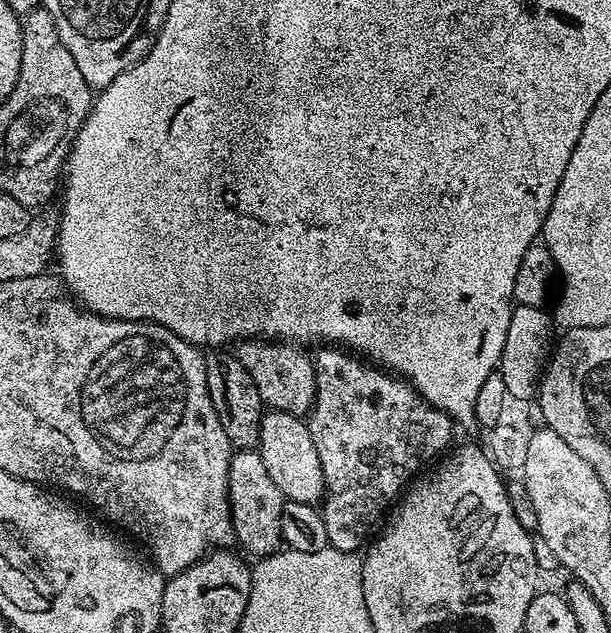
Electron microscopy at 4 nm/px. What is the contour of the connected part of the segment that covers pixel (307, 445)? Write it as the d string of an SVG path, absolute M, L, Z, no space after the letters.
M268 410L260 419L260 441L258 453L270 480L278 484L289 502L319 503L324 497L322 460L318 460L318 448L314 448L314 436L310 436L307 421L299 414Z

